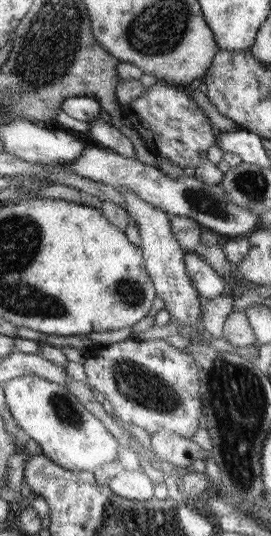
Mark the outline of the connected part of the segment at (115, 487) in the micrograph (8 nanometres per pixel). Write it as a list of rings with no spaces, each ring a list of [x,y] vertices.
[[[144,471],[125,472],[113,478],[108,487],[117,495],[123,498],[136,501],[149,500],[153,495],[153,482],[147,477]]]

